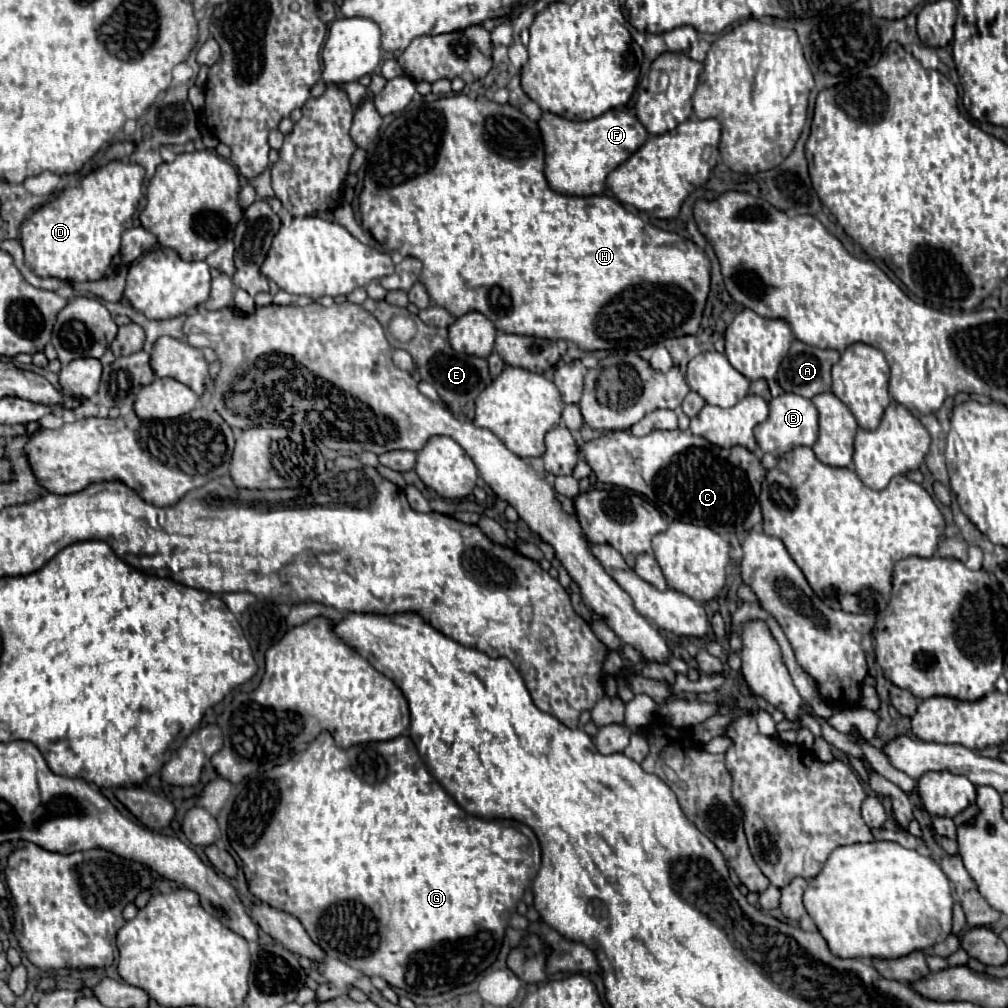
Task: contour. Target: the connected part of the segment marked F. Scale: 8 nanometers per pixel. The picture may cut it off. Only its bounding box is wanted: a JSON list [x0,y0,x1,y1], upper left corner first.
[538,108,648,197]

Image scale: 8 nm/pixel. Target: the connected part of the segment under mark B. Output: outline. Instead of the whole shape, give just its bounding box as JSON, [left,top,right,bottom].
[754,393,818,457]

